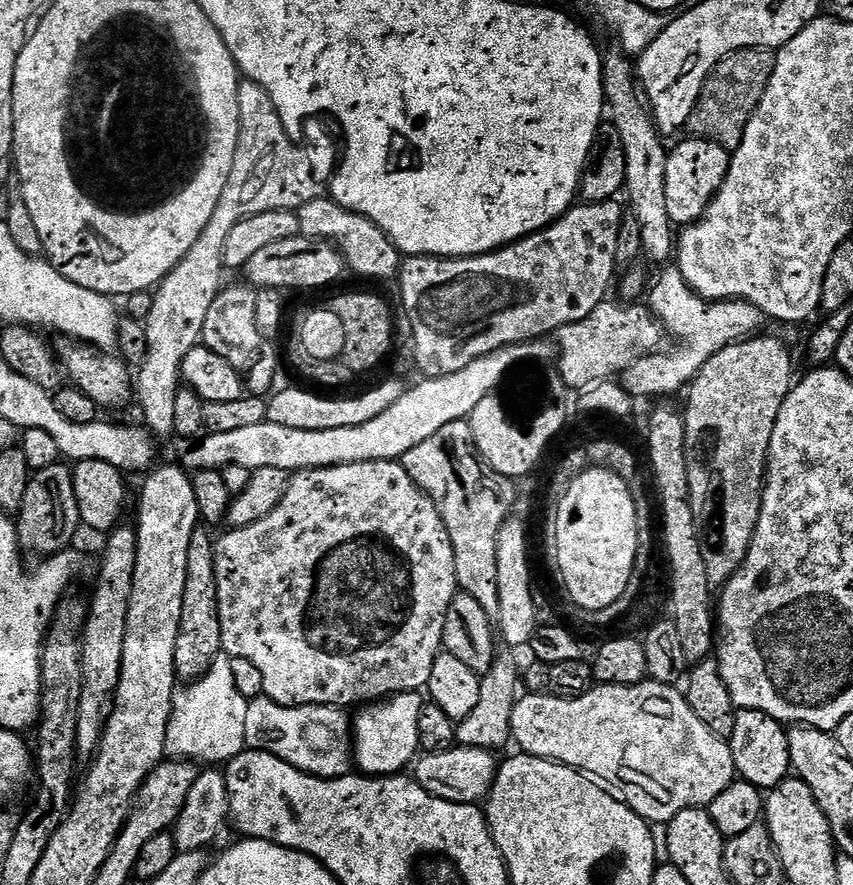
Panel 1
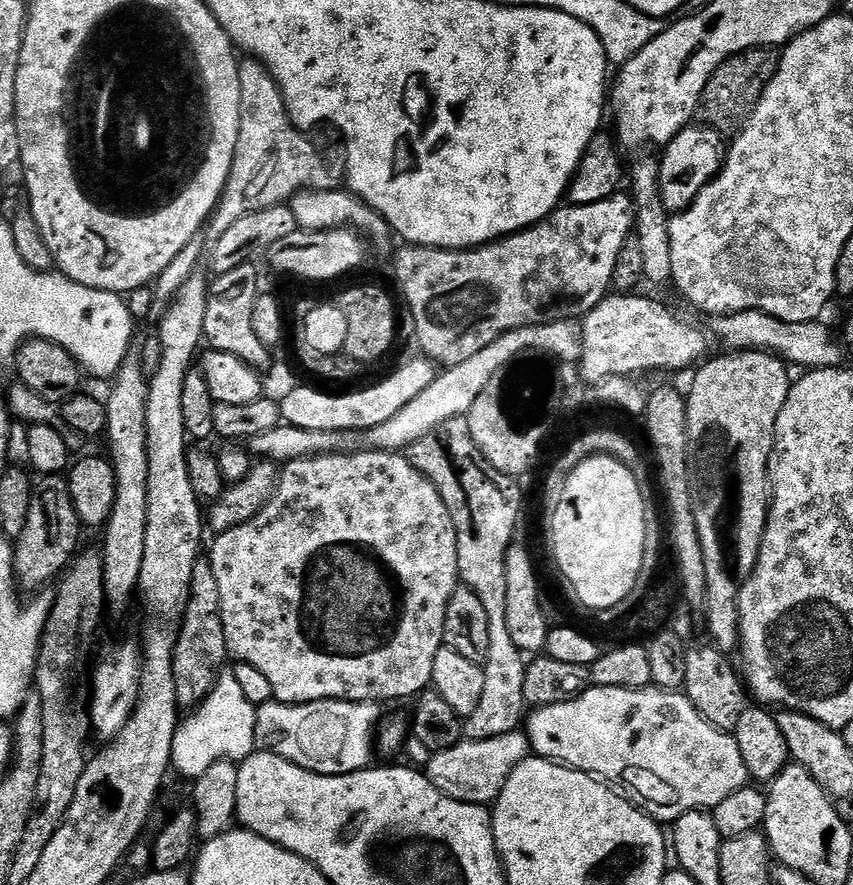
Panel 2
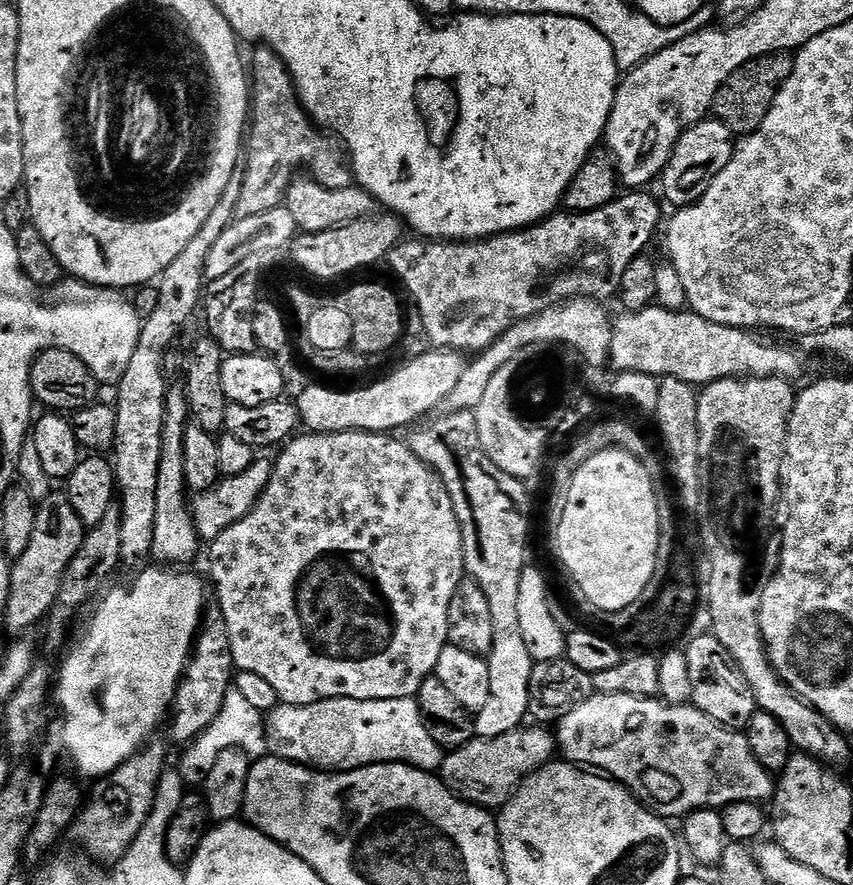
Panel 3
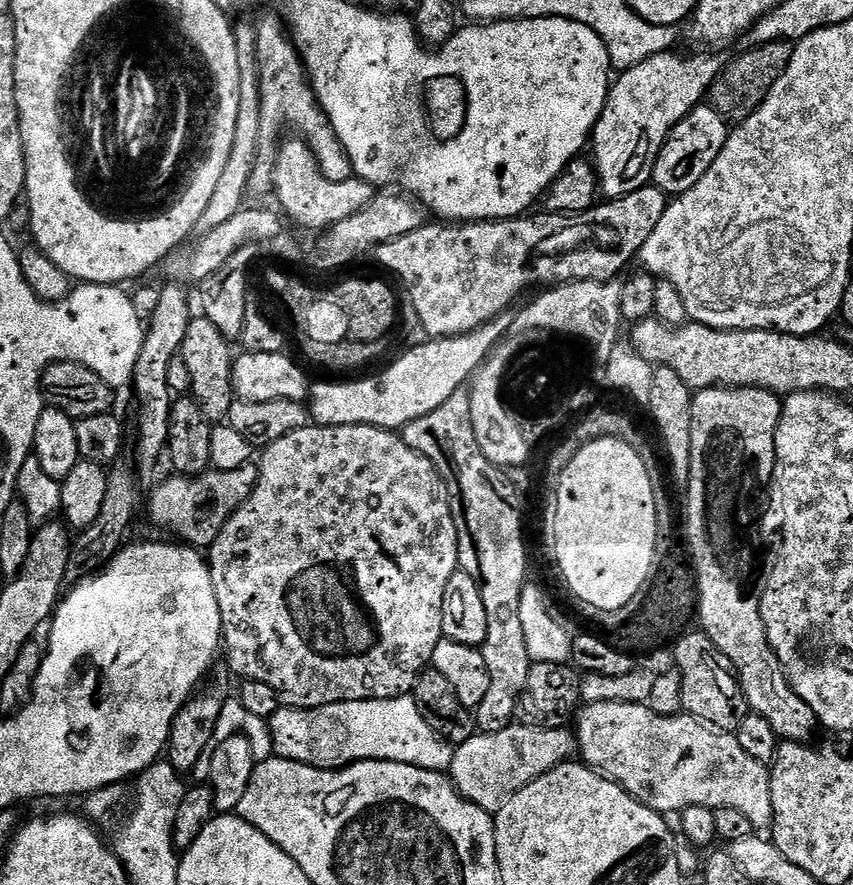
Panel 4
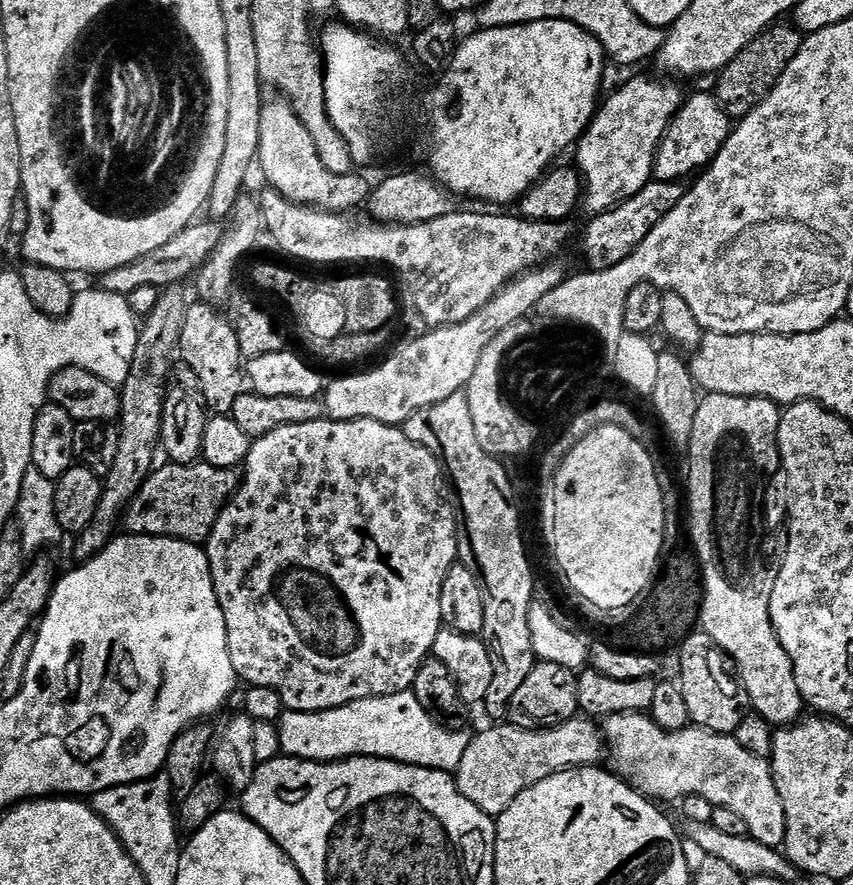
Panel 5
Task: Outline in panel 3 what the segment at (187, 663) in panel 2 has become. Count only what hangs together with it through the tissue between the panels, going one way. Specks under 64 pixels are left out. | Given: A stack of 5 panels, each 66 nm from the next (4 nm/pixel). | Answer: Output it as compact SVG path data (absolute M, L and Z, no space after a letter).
M212 608L205 613L200 631L196 633L192 655L188 658L188 665L184 667L180 685L176 688L176 697L170 705L172 725L169 726L168 732L172 735L173 742L180 744L179 746L187 746L196 740L220 713L222 702L233 684L234 665L230 654L230 640L219 609Z

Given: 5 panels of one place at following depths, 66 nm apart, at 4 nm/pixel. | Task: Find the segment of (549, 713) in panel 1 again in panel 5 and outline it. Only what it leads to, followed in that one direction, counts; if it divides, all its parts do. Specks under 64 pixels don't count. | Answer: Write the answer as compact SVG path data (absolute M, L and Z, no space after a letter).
M627 712L607 717L603 721L602 732L606 737L606 752L610 760L612 756L611 767L637 792L644 793L656 802L680 802L686 796L702 796L715 807L735 810L745 820L748 835L762 842L762 846L780 848L783 845L786 834L786 810L782 806L782 798L772 776L772 765L768 760L750 754L750 750L742 750L735 735L711 732L695 726L668 732L658 722L654 722L651 715L643 712Z

